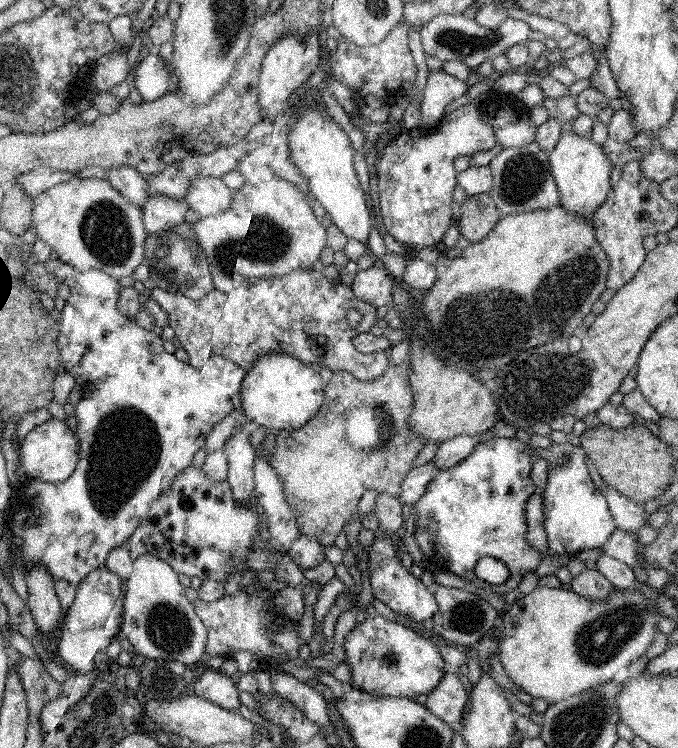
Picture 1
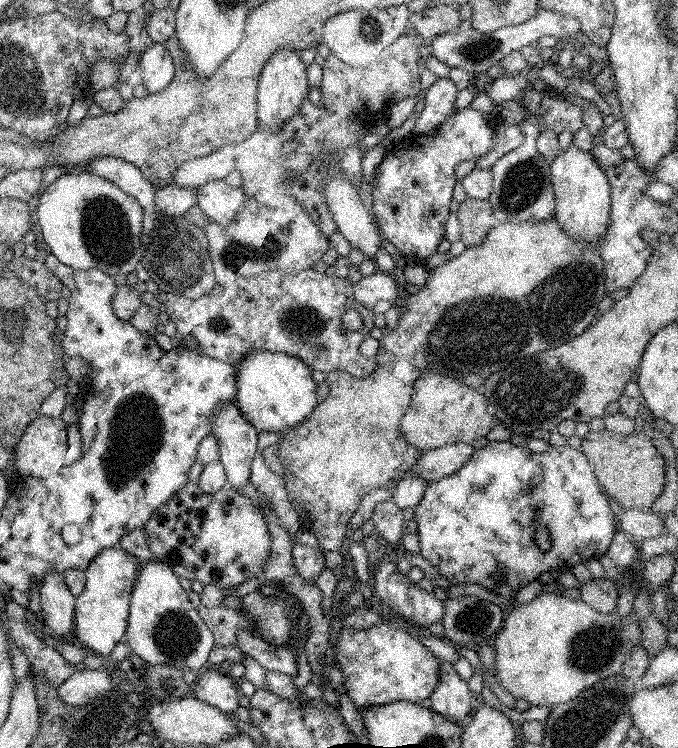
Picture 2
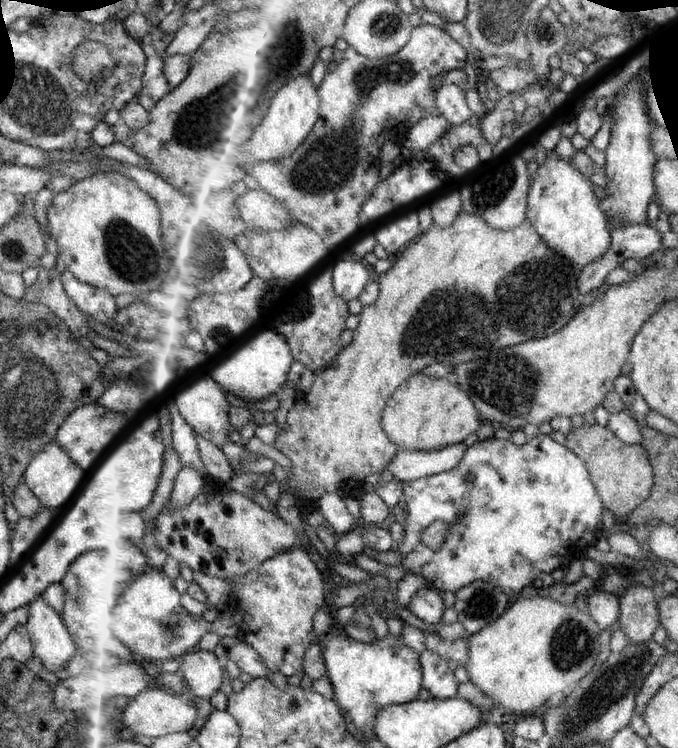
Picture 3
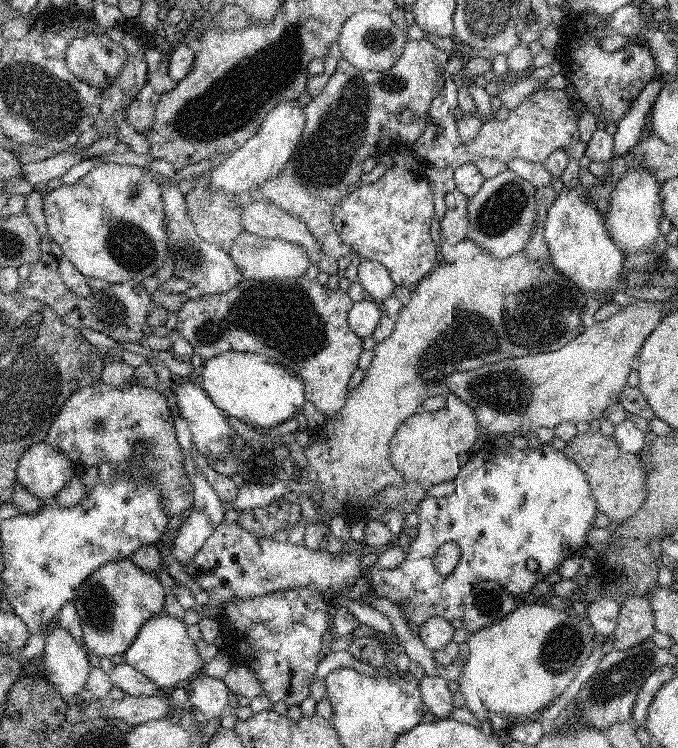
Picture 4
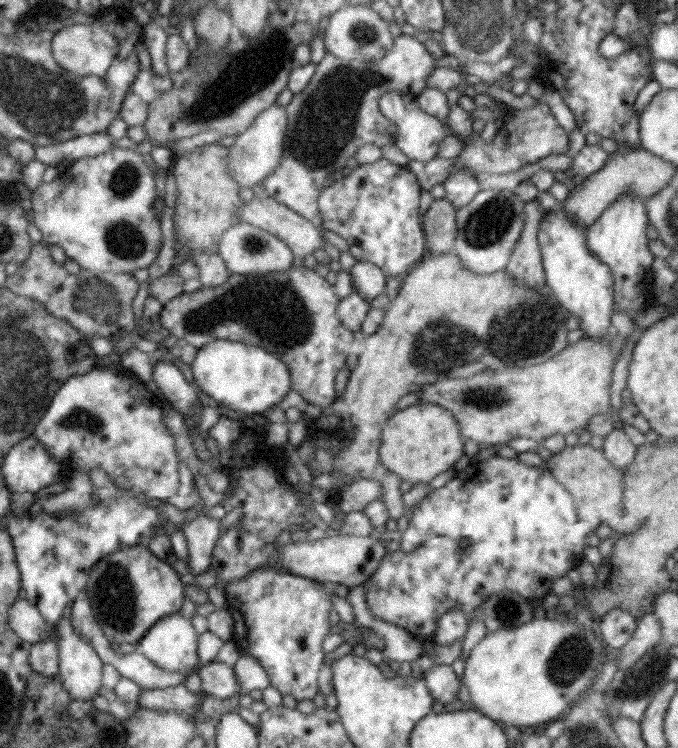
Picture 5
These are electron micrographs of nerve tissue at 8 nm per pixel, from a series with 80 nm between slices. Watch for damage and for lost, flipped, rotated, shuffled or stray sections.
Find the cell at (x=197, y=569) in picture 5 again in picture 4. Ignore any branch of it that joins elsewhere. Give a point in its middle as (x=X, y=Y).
(x=192, y=537)

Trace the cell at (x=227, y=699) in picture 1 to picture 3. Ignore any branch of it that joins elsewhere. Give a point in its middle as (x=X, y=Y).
(x=203, y=673)

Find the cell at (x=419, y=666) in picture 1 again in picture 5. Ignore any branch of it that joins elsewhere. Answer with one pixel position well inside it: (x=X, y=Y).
(x=379, y=715)

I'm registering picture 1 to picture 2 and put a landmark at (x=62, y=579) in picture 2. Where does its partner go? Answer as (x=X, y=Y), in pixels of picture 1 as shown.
(x=52, y=598)

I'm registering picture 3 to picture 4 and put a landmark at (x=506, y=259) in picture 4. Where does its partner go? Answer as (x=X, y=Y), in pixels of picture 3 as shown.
(x=494, y=242)

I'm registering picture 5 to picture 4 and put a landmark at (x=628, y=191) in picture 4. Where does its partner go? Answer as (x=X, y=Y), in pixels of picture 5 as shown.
(x=617, y=201)

